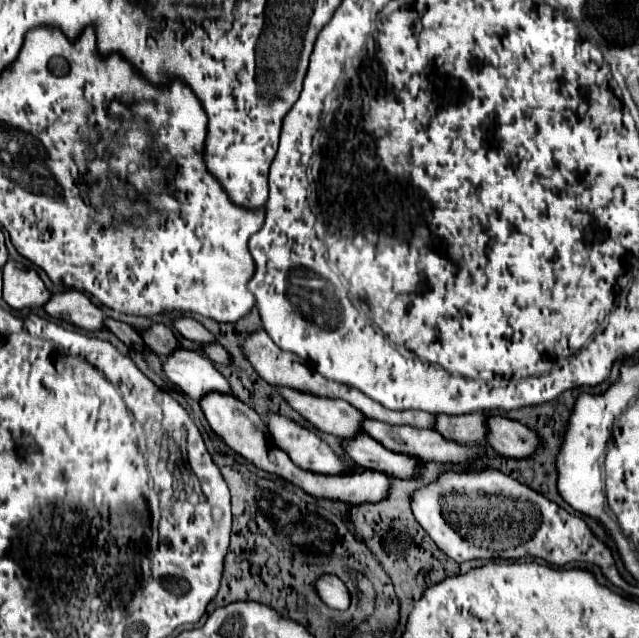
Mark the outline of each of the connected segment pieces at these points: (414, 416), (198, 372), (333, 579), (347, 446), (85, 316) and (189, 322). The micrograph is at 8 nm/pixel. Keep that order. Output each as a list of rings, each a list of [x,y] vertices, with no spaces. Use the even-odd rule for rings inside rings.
[[[256,329],[256,331],[252,331],[244,339],[242,353],[250,361],[250,365],[254,367],[254,371],[264,381],[268,381],[268,383],[284,385],[284,387],[294,387],[294,389],[308,391],[308,393],[314,393],[314,395],[320,395],[320,397],[340,397],[340,399],[348,401],[350,405],[354,405],[358,411],[362,411],[366,417],[384,421],[388,425],[412,425],[412,427],[420,427],[420,429],[430,429],[432,423],[434,423],[434,415],[430,415],[430,413],[422,413],[422,411],[394,413],[394,411],[378,405],[376,401],[370,401],[370,397],[362,397],[362,393],[358,393],[358,389],[354,389],[350,385],[342,385],[342,383],[336,383],[336,381],[326,381],[326,377],[322,377],[320,373],[316,373],[316,369],[310,367],[306,361],[302,361],[298,355],[278,349],[278,345],[274,345],[274,341],[268,337],[268,333],[264,329]]]
[[[178,347],[174,353],[170,353],[170,357],[162,357],[162,369],[178,389],[196,401],[210,391],[232,393],[230,385],[216,371],[214,363],[198,351]]]
[[[320,575],[314,583],[314,591],[328,607],[334,607],[338,611],[346,611],[350,607],[350,593],[342,579],[336,575]]]
[[[362,433],[362,437],[354,437],[354,441],[342,441],[342,449],[346,457],[358,467],[382,471],[386,475],[400,479],[416,477],[416,467],[418,467],[416,459],[384,449],[378,441],[374,441],[366,433]]]
[[[64,291],[54,293],[46,305],[44,311],[52,319],[62,319],[66,323],[72,323],[76,327],[82,327],[86,331],[96,331],[104,321],[104,313],[100,307],[96,307],[84,293],[80,291]]]
[[[174,317],[172,319],[172,327],[186,339],[196,341],[196,343],[212,343],[216,341],[216,337],[212,333],[208,333],[198,321],[194,321],[192,317]]]

